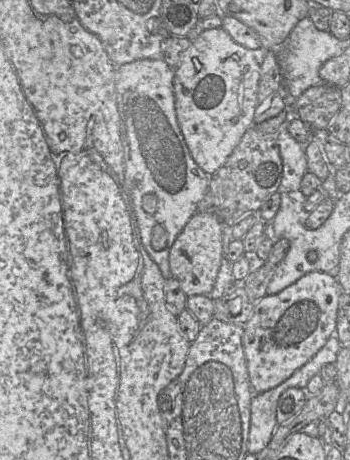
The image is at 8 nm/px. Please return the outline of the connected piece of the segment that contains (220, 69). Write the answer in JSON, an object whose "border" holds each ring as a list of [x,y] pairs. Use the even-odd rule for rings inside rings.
{"border":[[[220,26],[203,30],[174,69],[178,124],[192,159],[208,175],[213,175],[225,164],[254,123],[261,62],[266,51],[243,47]]]}

